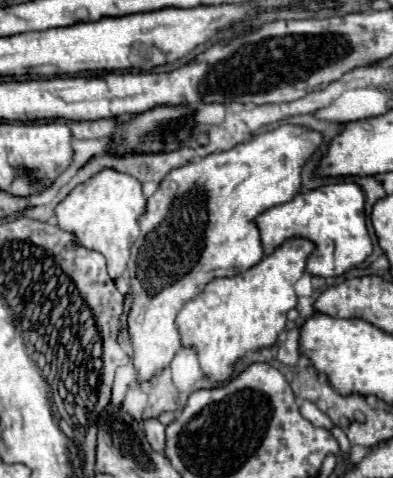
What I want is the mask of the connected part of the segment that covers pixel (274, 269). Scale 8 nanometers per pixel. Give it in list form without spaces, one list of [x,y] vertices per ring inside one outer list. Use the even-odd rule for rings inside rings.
[[[288,239],[250,271],[212,279],[196,299],[182,307],[176,319],[182,343],[196,347],[200,367],[208,377],[214,381],[226,381],[240,355],[276,343],[276,337],[286,327],[286,313],[298,303],[294,283],[306,271],[306,261],[314,249],[316,245],[308,239]]]

